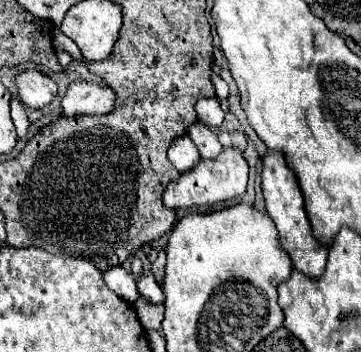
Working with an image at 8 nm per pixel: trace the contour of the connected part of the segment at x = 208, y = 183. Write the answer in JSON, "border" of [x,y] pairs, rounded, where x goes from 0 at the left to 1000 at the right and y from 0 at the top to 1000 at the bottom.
{"border":[[[620,418],[598,452],[554,457],[543,474],[532,474],[526,486],[504,491],[488,514],[476,514],[460,531],[454,582],[493,594],[493,588],[609,577],[609,571],[676,554],[681,520],[687,520],[687,463],[681,463],[670,429],[648,423],[648,418]]]}

